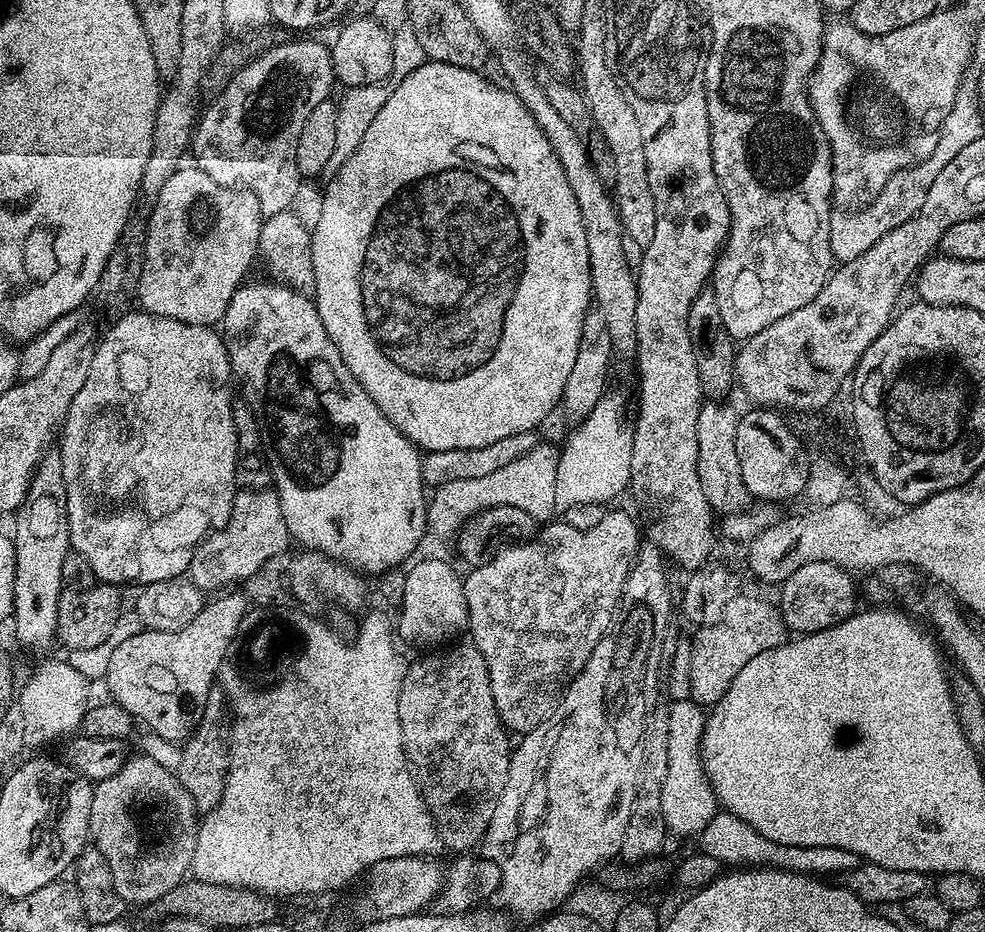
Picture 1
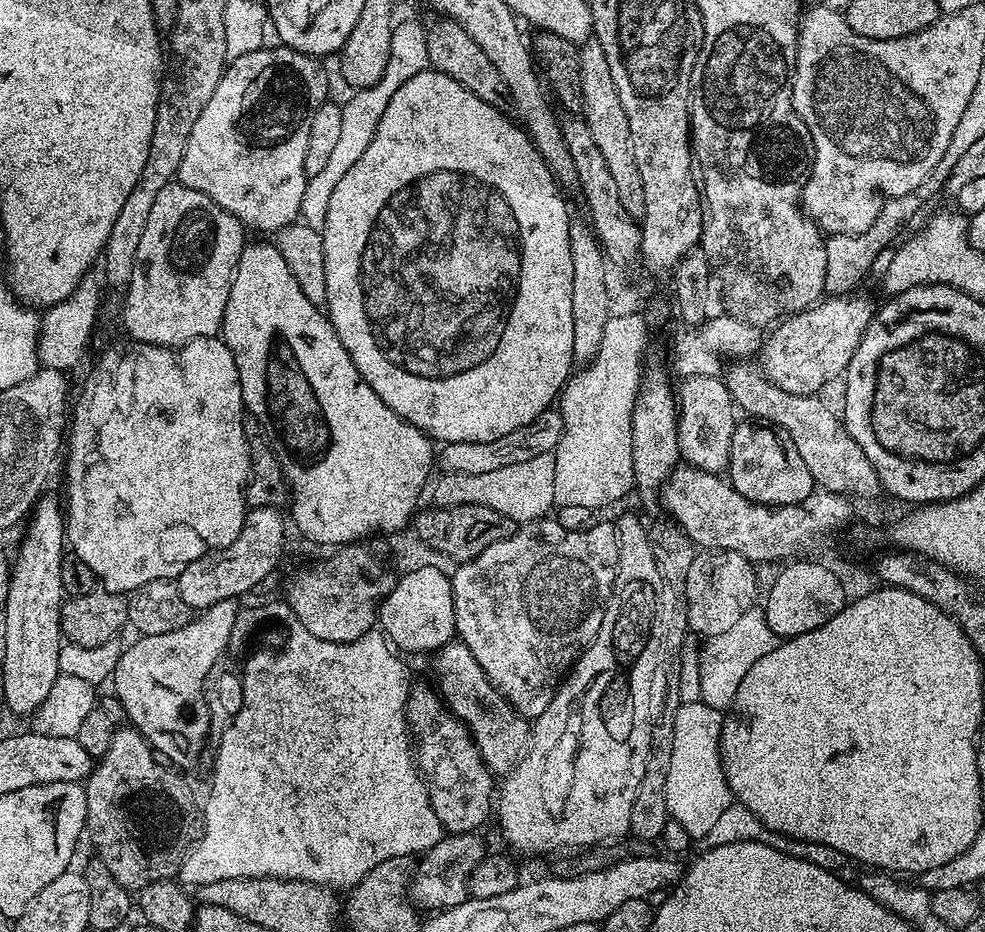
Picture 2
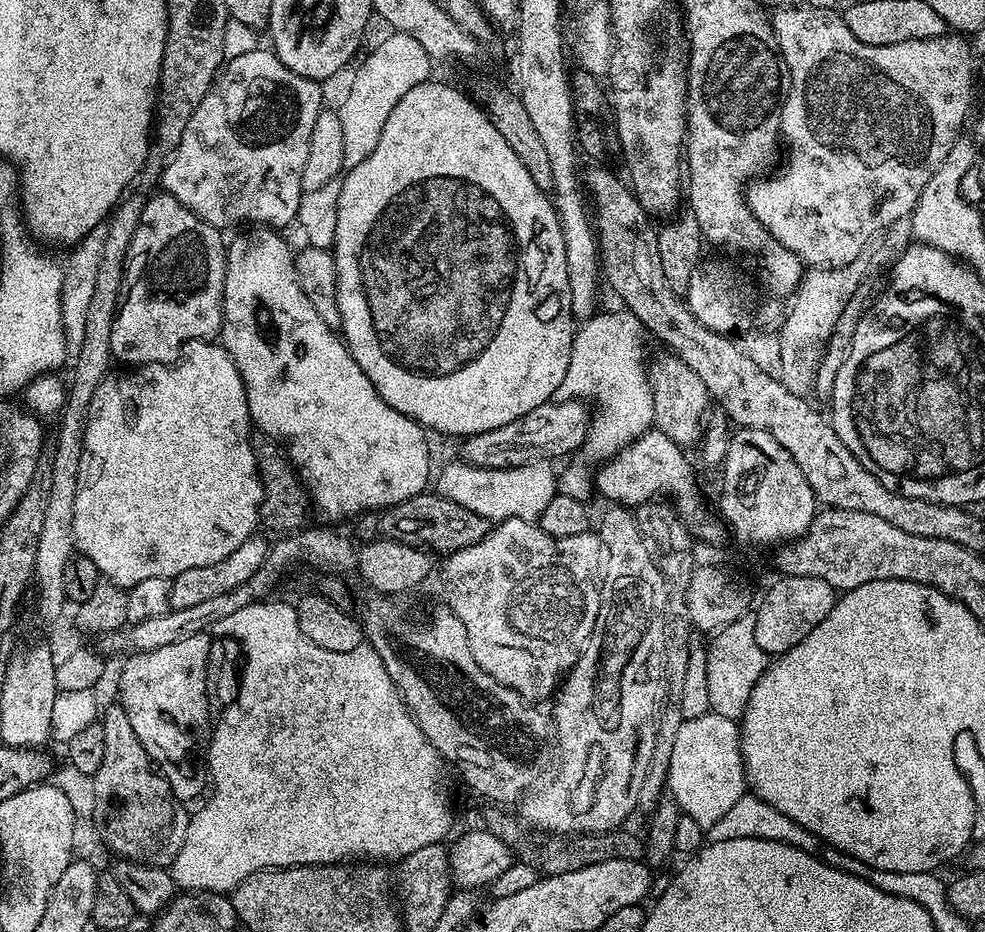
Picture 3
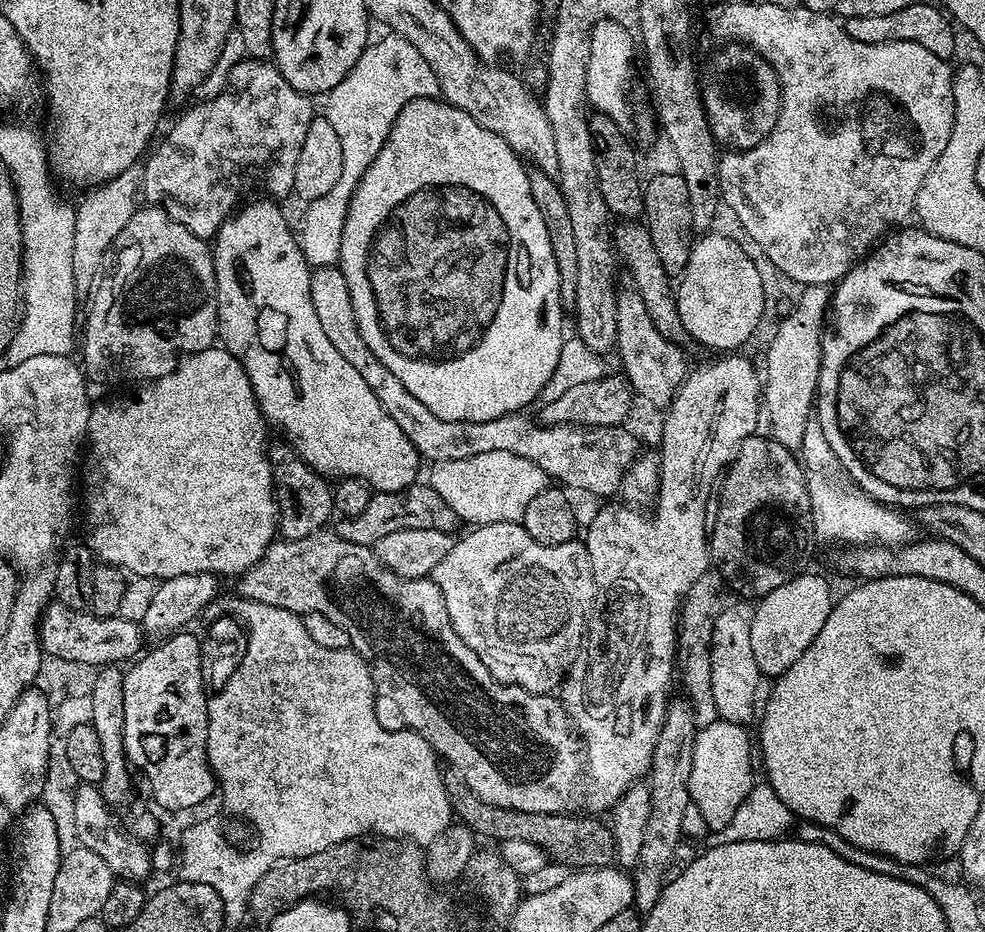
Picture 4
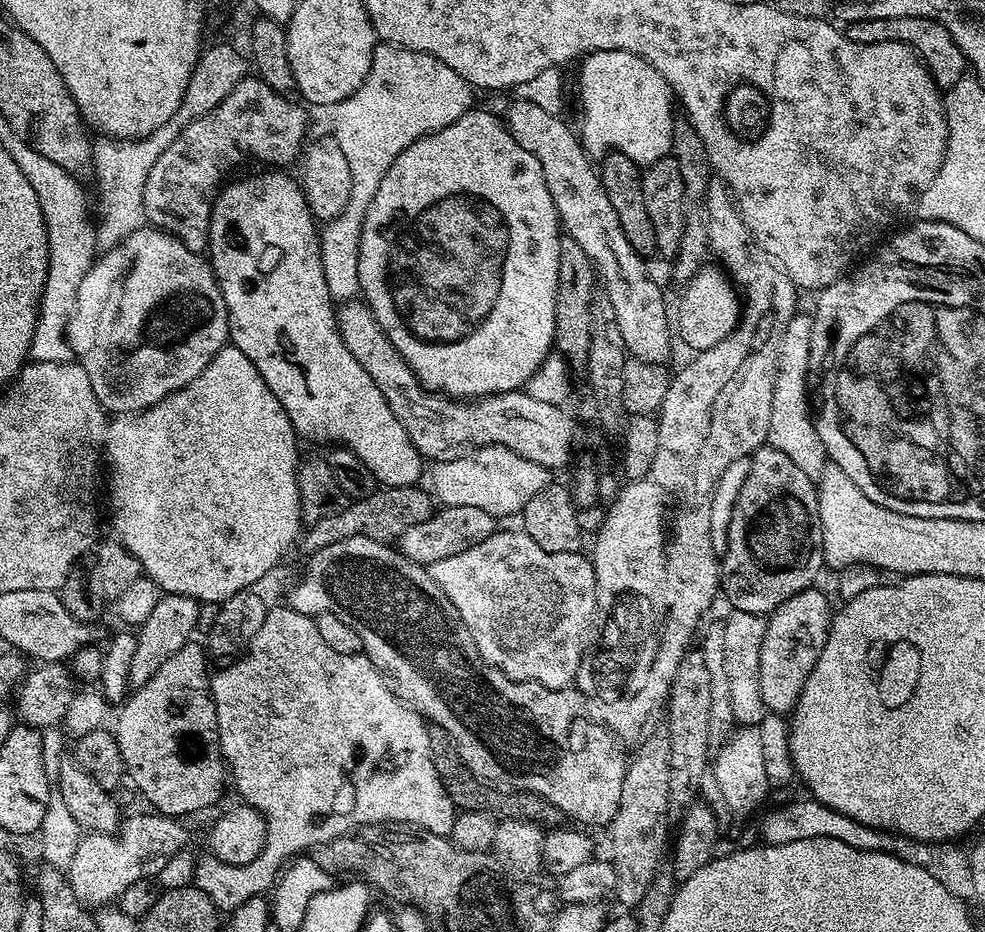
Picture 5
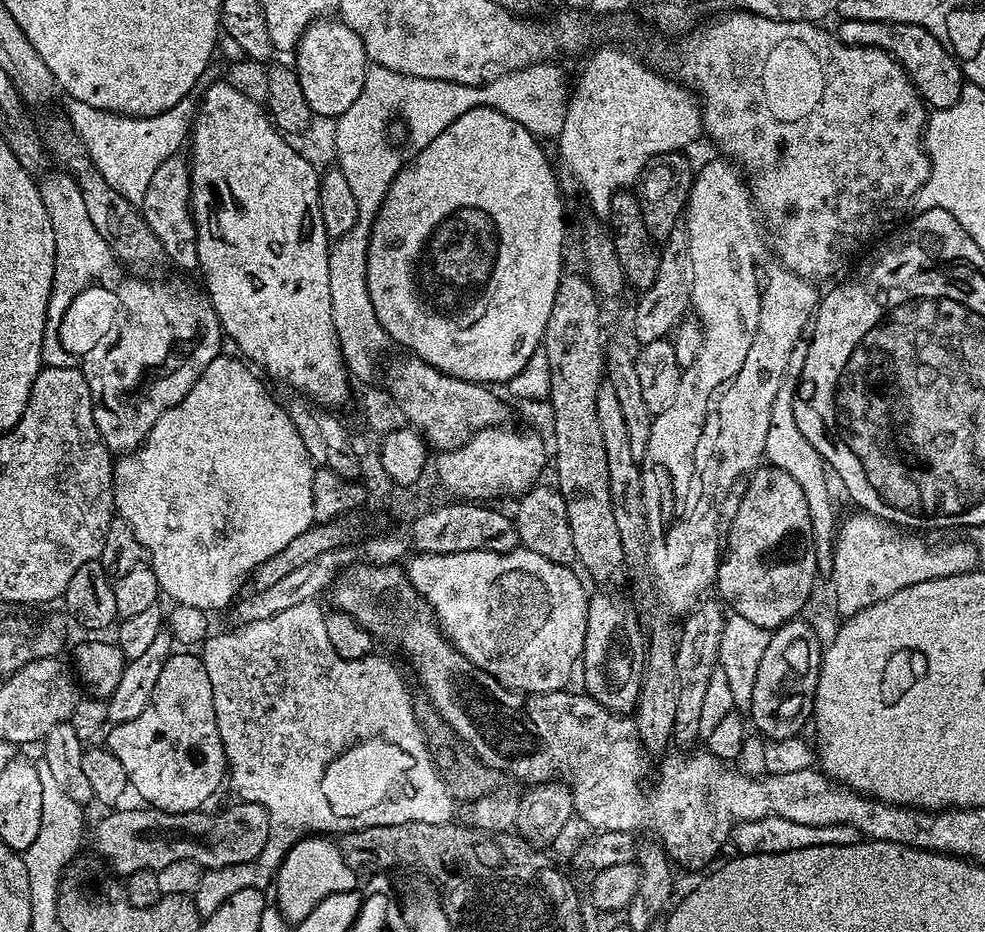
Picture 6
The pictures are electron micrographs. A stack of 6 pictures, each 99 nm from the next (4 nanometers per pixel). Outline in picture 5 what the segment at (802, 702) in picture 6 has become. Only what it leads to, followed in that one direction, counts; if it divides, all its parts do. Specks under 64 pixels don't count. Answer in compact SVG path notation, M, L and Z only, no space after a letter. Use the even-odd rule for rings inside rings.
M805 586L801 592L795 592L766 616L764 634L760 637L760 697L772 714L788 714L795 709L797 693L788 692L788 687L811 672L828 637L834 608L812 587Z

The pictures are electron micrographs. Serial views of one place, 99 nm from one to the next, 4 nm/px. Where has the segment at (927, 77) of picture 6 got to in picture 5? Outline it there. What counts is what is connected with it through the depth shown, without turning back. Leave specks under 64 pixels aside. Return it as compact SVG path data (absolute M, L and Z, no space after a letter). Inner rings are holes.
M921 16L859 20L853 24L848 24L846 31L848 37L854 42L862 42L863 44L877 44L880 40L897 40L903 44L908 44L923 60L925 66L932 71L932 76L935 77L936 84L941 90L952 88L954 82L958 82L966 74L964 51L954 42L950 30L946 30L946 26L942 26L939 20L927 20Z

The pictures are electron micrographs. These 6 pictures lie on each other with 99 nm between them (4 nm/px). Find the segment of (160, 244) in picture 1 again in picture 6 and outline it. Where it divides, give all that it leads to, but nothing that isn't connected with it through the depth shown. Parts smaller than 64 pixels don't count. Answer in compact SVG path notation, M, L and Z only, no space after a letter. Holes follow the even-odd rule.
M148 278L127 279L122 281L113 292L108 288L100 288L101 286L82 290L82 294L78 294L78 298L74 298L74 302L70 302L70 310L66 310L66 314L62 318L58 341L59 347L64 347L70 355L80 356L78 364L90 386L90 394L92 395L94 426L105 447L112 454L127 454L140 447L141 442L150 434L154 422L158 422L158 418L162 418L162 414L166 414L166 410L170 410L175 404L182 402L182 398L186 398L186 394L190 394L190 386L194 386L194 382L198 382L202 370L206 370L206 366L210 366L210 362L214 362L214 358L221 355L220 340L225 339L224 329L220 327L218 314L212 303L209 302L207 295L199 287L196 289L187 288L184 284L151 284L153 281Z

